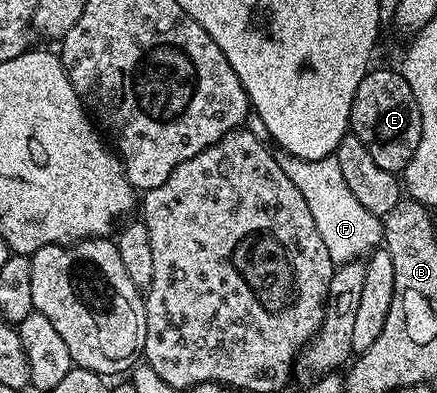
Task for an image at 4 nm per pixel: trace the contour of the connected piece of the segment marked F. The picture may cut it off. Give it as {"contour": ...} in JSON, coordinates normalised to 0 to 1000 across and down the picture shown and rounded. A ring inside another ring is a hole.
{"contour":[[[643,387],[634,392],[634,415],[648,438],[657,438],[657,448],[666,448],[675,478],[693,489],[693,509],[703,509],[703,529],[712,529],[721,580],[730,580],[730,601],[739,601],[739,623],[748,628],[748,641],[757,641],[764,672],[833,659],[874,623],[874,557],[840,539],[840,529],[812,509],[803,478],[794,478],[794,458],[785,458],[785,435],[776,430],[771,399],[693,407]]]}

